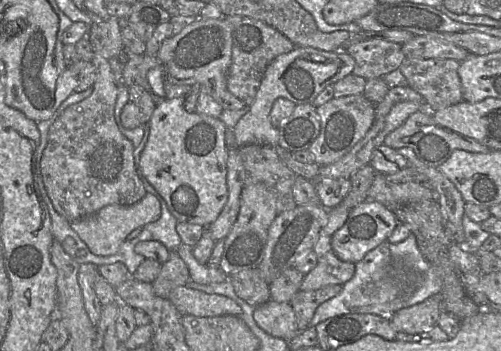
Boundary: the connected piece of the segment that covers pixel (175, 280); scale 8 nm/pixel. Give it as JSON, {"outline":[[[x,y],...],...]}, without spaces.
{"outline":[[[176,250],[170,251],[167,262],[161,265],[161,271],[151,283],[154,293],[161,298],[168,298],[170,292],[190,281],[189,270]]]}

